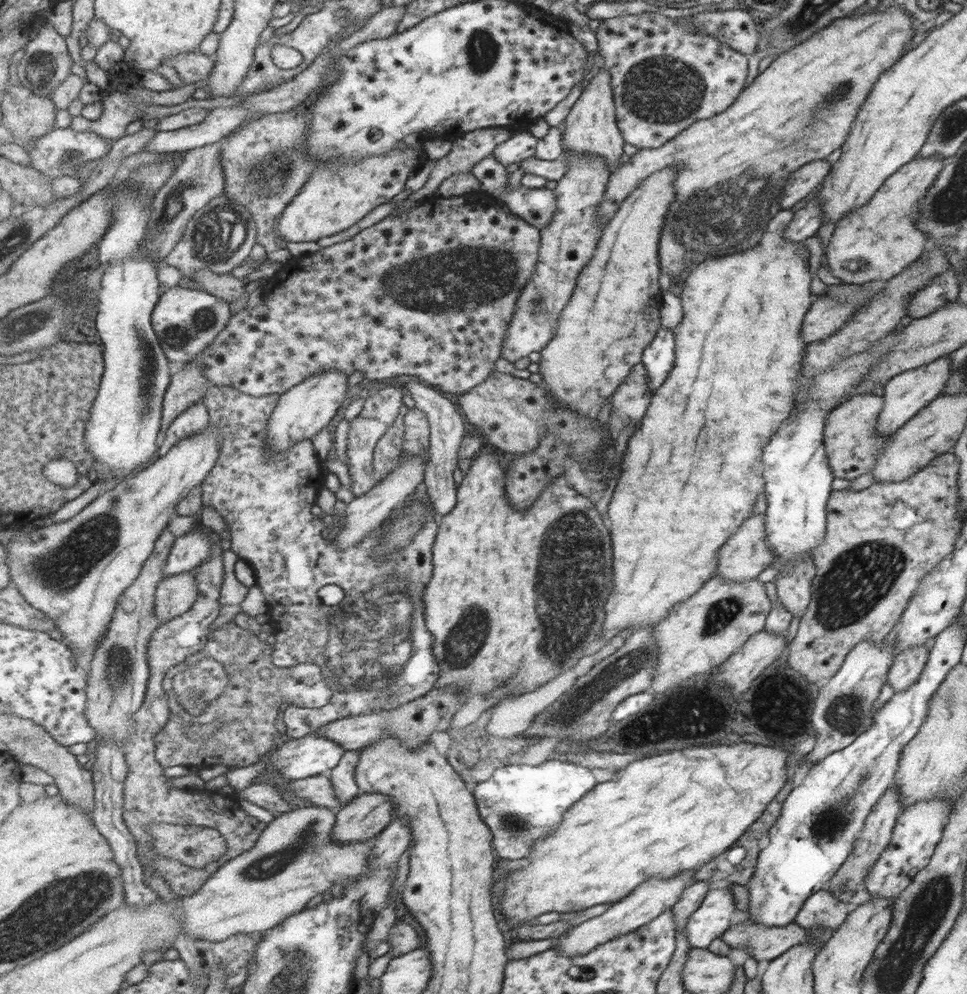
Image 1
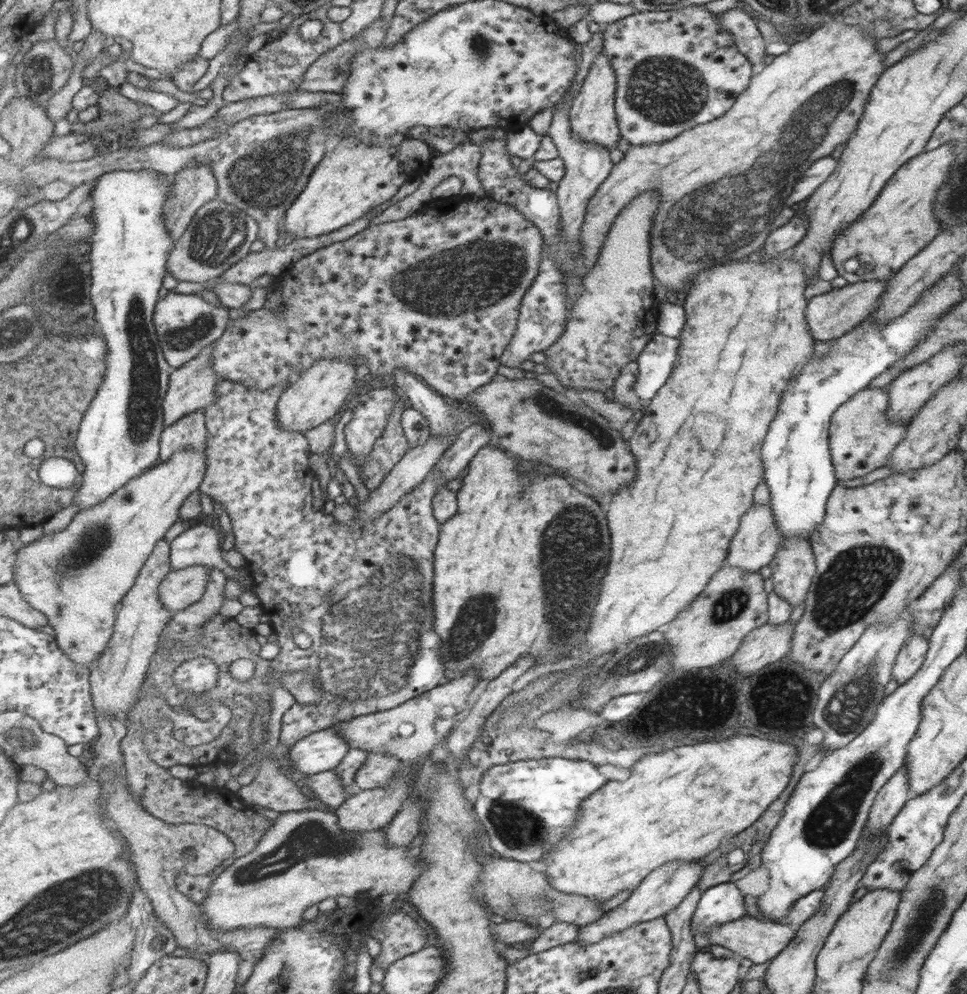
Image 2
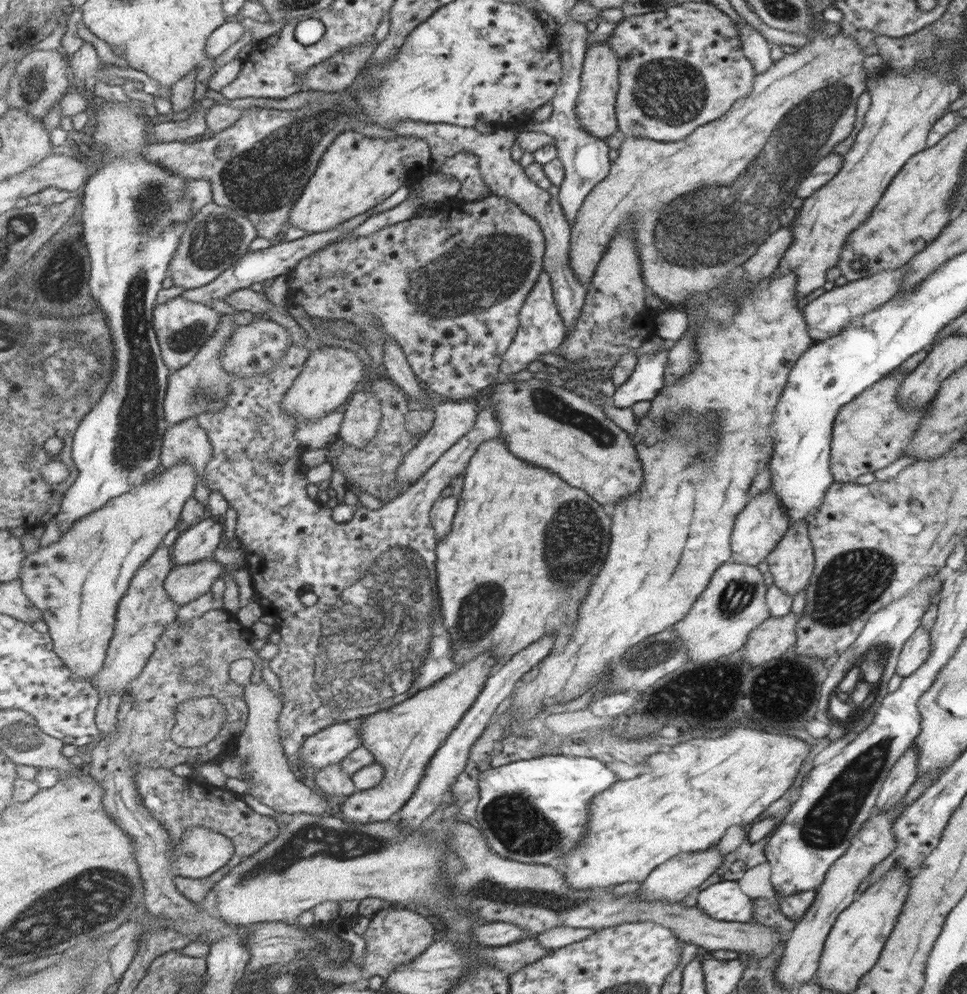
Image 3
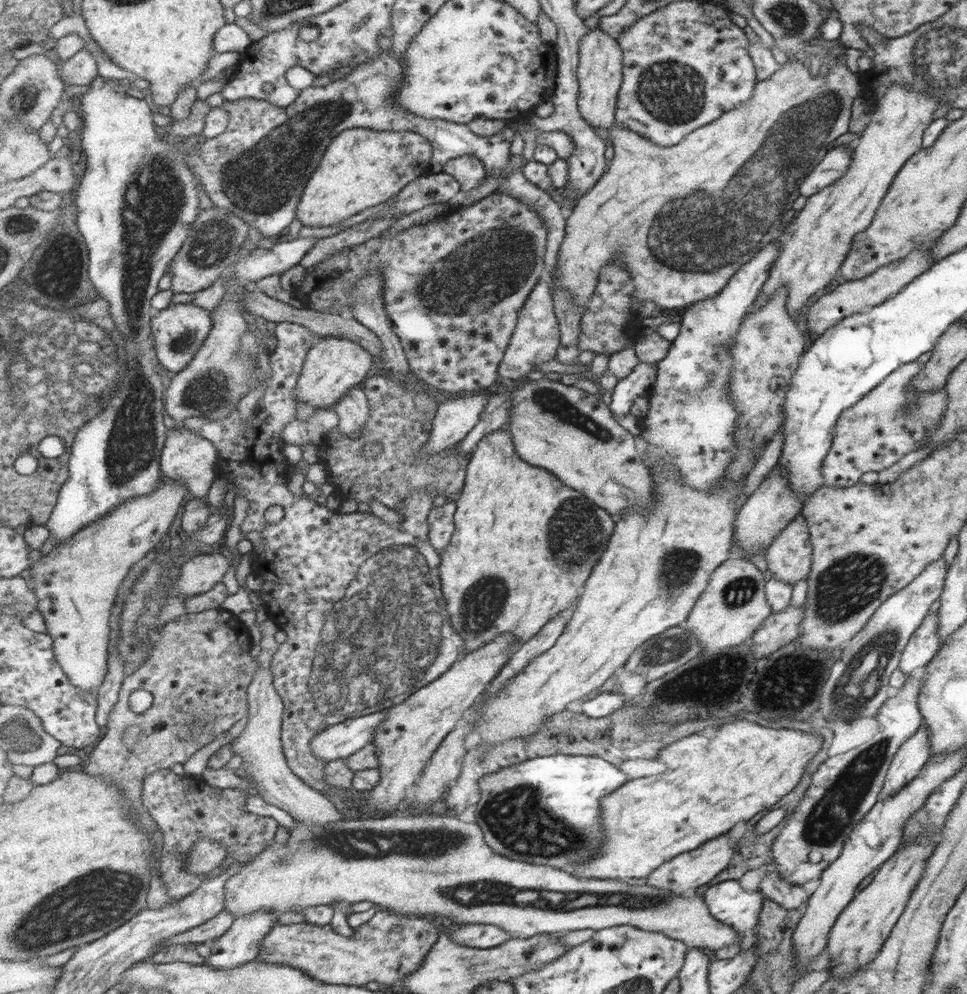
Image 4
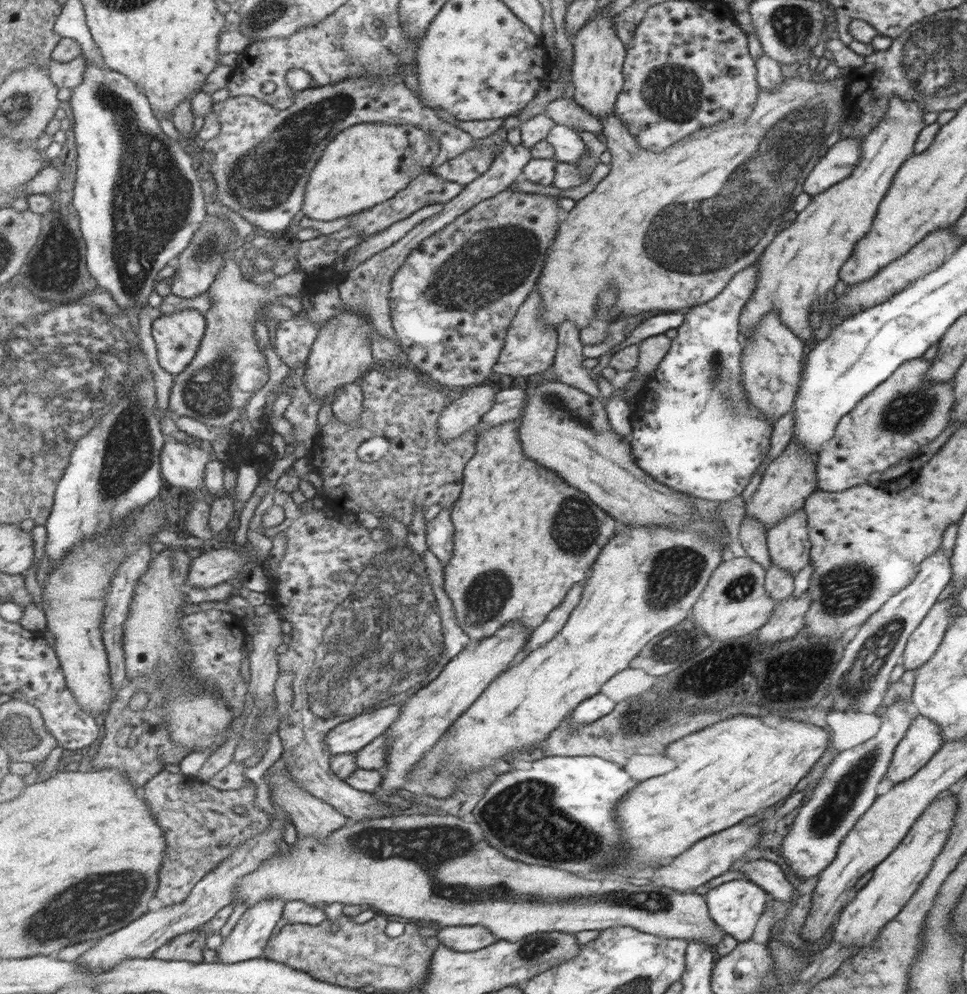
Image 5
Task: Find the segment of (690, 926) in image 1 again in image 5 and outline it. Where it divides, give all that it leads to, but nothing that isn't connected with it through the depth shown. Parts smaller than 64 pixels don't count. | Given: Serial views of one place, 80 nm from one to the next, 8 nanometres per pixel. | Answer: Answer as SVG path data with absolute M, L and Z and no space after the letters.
M731 880L725 884L719 884L711 888L704 895L708 906L708 916L712 918L713 923L717 925L725 935L731 936L737 942L747 942L751 940L753 924L761 916L761 910L765 906L767 894L759 886L752 884L752 881Z

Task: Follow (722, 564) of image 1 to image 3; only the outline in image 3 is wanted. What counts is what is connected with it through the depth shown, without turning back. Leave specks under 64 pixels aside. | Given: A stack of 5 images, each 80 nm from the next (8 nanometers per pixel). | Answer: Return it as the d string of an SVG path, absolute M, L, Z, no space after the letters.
M771 488L750 497L743 510L736 516L735 526L732 528L731 561L739 564L753 565L765 561L769 552L780 542L788 531L790 518L782 507L776 492Z

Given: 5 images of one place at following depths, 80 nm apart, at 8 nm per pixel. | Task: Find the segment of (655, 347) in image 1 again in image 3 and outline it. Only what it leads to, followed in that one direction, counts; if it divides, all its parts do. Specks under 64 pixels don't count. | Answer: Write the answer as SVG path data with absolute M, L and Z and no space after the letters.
M662 339L657 352L648 352L636 357L633 372L622 385L614 388L610 401L613 407L626 408L639 401L650 401L662 388L662 374L668 350L674 341Z

